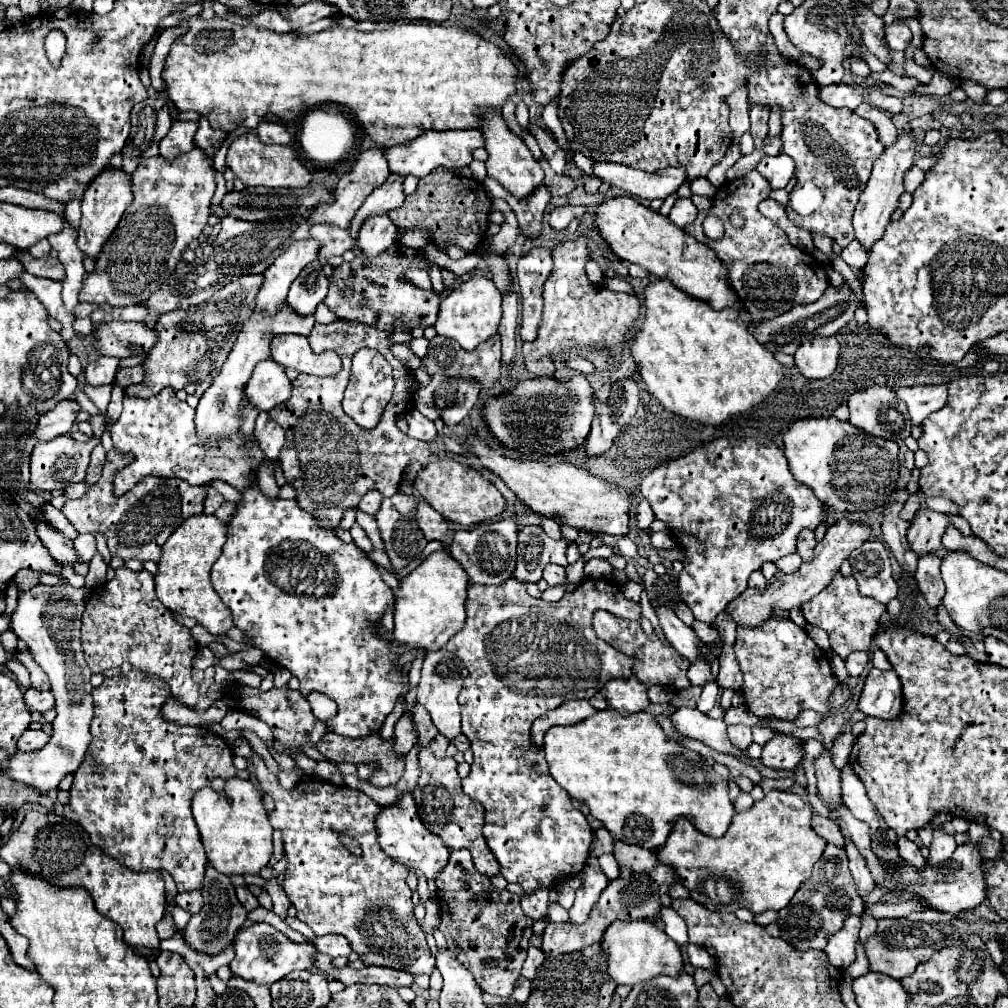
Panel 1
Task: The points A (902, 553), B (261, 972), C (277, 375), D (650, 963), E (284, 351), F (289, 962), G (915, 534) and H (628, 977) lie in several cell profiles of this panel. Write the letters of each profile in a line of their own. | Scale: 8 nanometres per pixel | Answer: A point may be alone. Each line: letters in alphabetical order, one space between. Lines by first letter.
A
B F
C
D H
E
G

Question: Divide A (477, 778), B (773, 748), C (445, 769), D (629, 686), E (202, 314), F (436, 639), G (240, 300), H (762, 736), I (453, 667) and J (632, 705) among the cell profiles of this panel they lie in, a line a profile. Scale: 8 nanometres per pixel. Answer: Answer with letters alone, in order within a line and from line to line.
A
B
C
D J
E G
F
H
I

